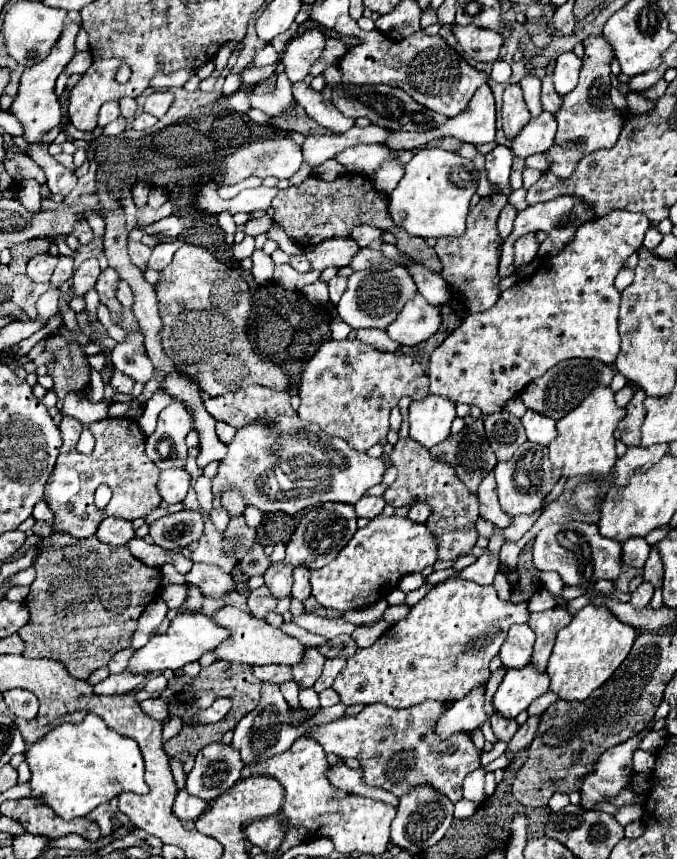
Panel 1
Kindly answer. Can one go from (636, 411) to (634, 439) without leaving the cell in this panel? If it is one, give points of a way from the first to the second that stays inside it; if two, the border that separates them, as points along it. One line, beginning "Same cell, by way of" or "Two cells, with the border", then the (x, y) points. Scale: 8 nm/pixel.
Same cell, by way of (634, 425)

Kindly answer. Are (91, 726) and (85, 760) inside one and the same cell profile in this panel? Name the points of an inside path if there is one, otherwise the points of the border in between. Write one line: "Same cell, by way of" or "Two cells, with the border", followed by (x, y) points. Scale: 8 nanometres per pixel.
Same cell, by way of (84, 743)

